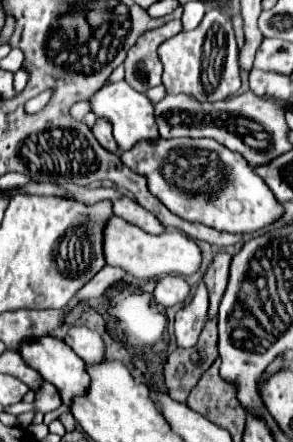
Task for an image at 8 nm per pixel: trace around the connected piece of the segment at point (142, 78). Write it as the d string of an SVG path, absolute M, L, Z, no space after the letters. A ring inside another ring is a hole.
M169 21L161 27L155 27L153 31L145 31L145 35L141 35L137 39L137 43L129 49L127 59L125 59L125 81L145 93L147 89L161 85L161 59L157 55L157 47L177 35L181 31L181 23L179 21Z

